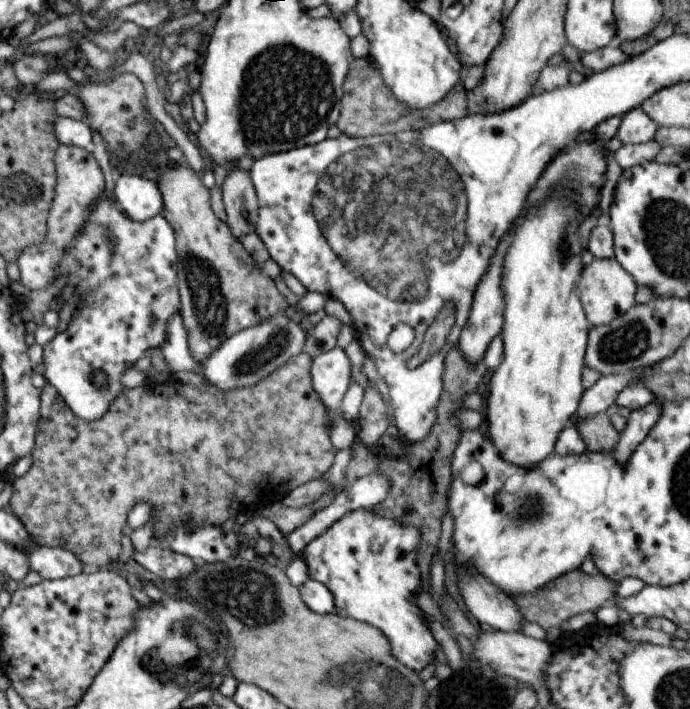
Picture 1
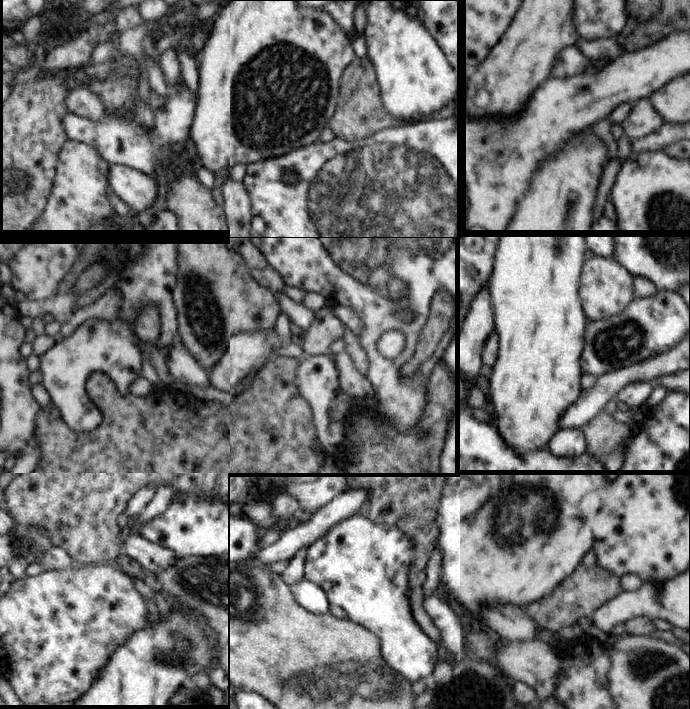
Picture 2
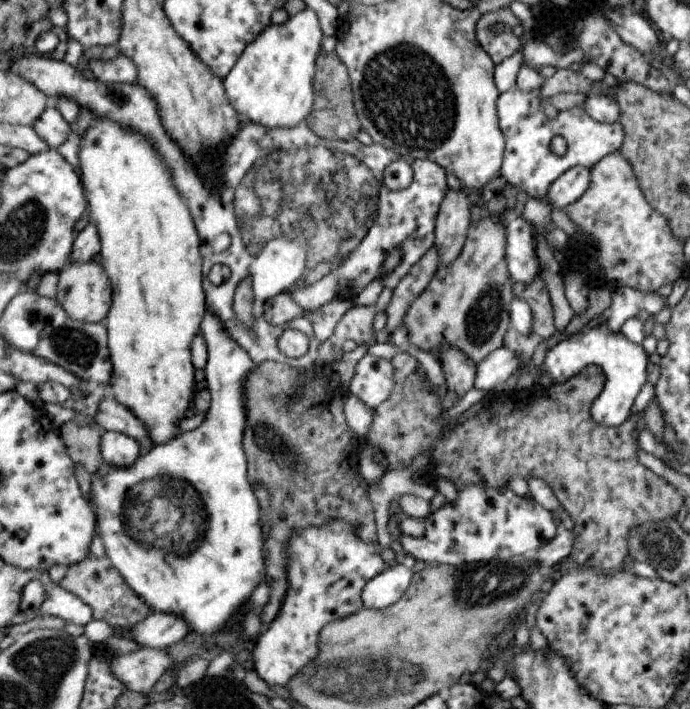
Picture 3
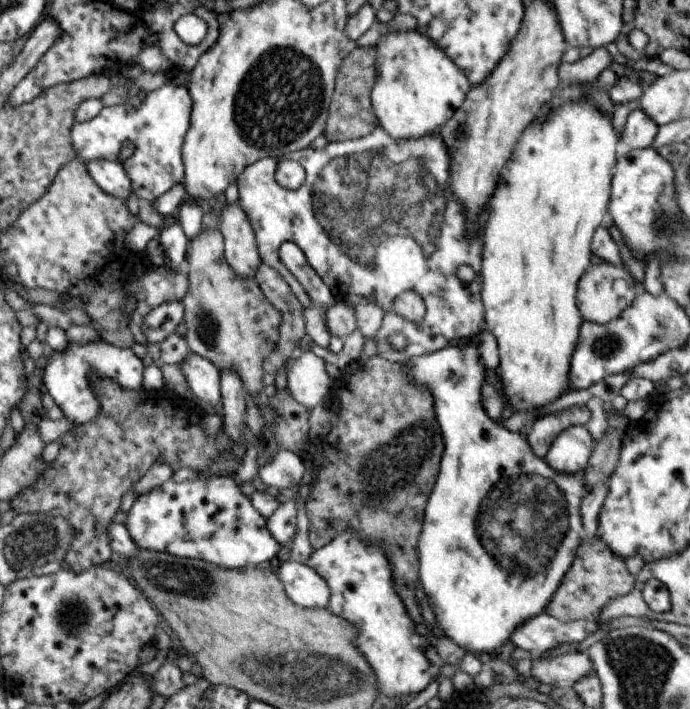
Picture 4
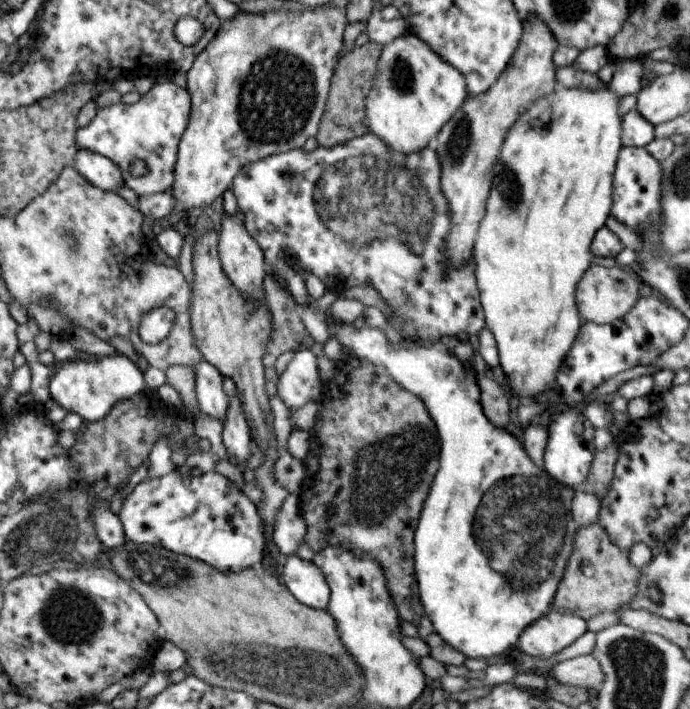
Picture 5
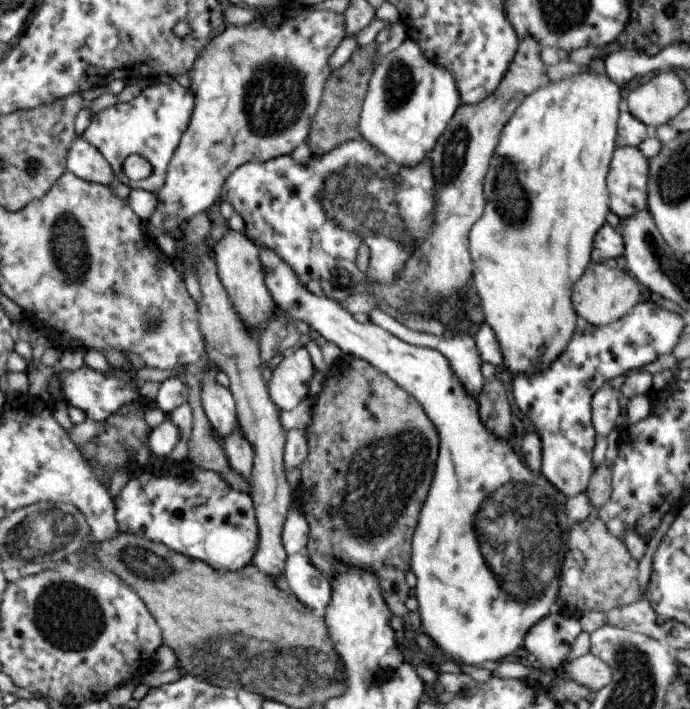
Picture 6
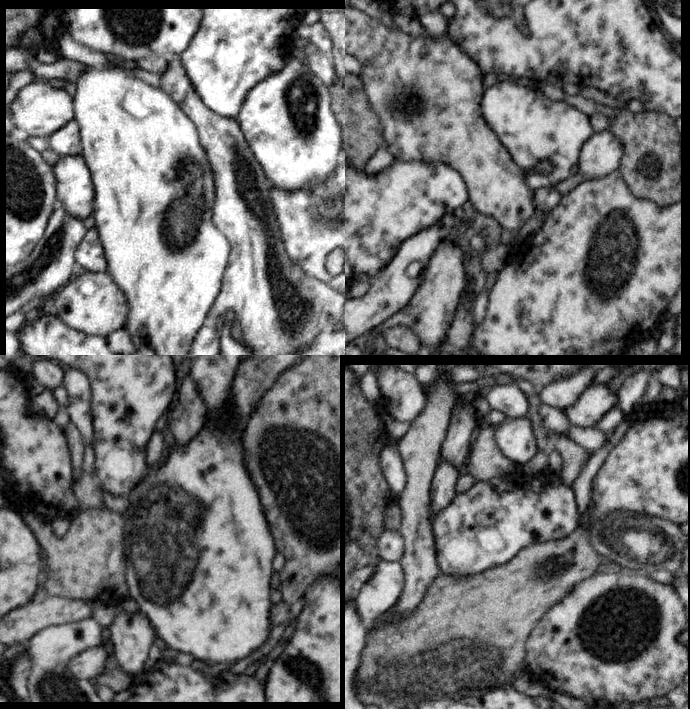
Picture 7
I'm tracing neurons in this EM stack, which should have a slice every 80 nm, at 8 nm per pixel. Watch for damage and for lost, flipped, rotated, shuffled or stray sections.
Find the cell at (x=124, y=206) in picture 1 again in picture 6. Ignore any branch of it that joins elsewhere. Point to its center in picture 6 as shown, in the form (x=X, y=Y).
(x=84, y=160)

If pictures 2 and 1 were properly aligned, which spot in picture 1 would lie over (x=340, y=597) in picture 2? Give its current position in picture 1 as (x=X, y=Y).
(x=341, y=593)

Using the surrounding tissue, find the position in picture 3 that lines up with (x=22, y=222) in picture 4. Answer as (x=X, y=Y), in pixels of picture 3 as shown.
(x=667, y=222)

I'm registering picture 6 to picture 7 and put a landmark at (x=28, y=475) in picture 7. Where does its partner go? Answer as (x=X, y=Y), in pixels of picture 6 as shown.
(x=656, y=483)

